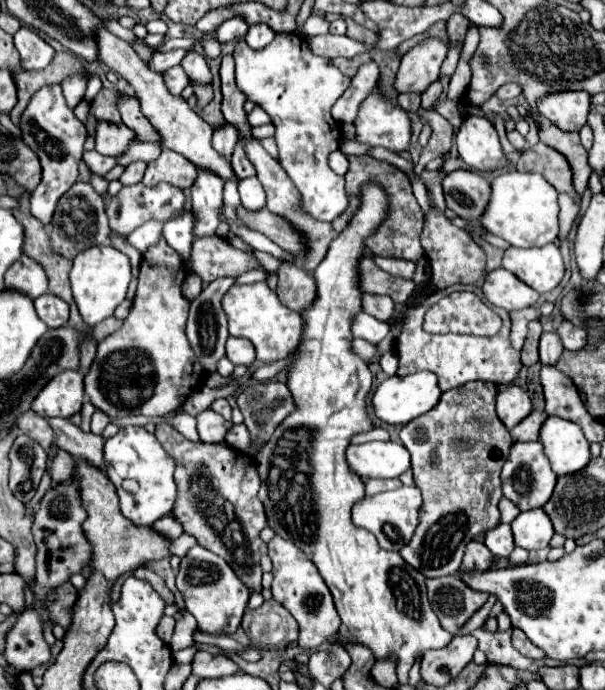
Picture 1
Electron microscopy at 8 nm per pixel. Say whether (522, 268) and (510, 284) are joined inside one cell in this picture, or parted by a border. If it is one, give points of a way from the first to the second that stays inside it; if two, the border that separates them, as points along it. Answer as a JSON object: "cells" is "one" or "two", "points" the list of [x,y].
{"cells":"two","points":[[502,267],[509,270],[509,272],[513,272],[519,280],[522,280],[533,290],[536,290],[542,297]]}

